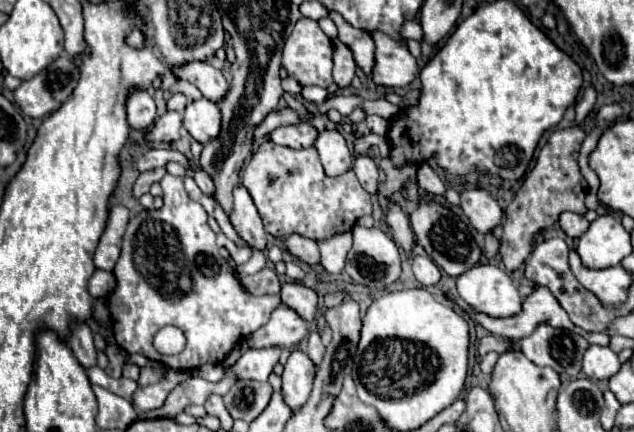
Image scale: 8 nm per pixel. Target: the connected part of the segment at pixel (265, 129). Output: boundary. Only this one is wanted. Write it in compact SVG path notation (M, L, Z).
M283 108L283 110L273 110L265 116L265 120L255 128L253 132L253 138L259 140L259 138L265 138L269 136L275 128L279 126L291 126L291 124L299 124L303 122L303 118L293 110L293 108Z

